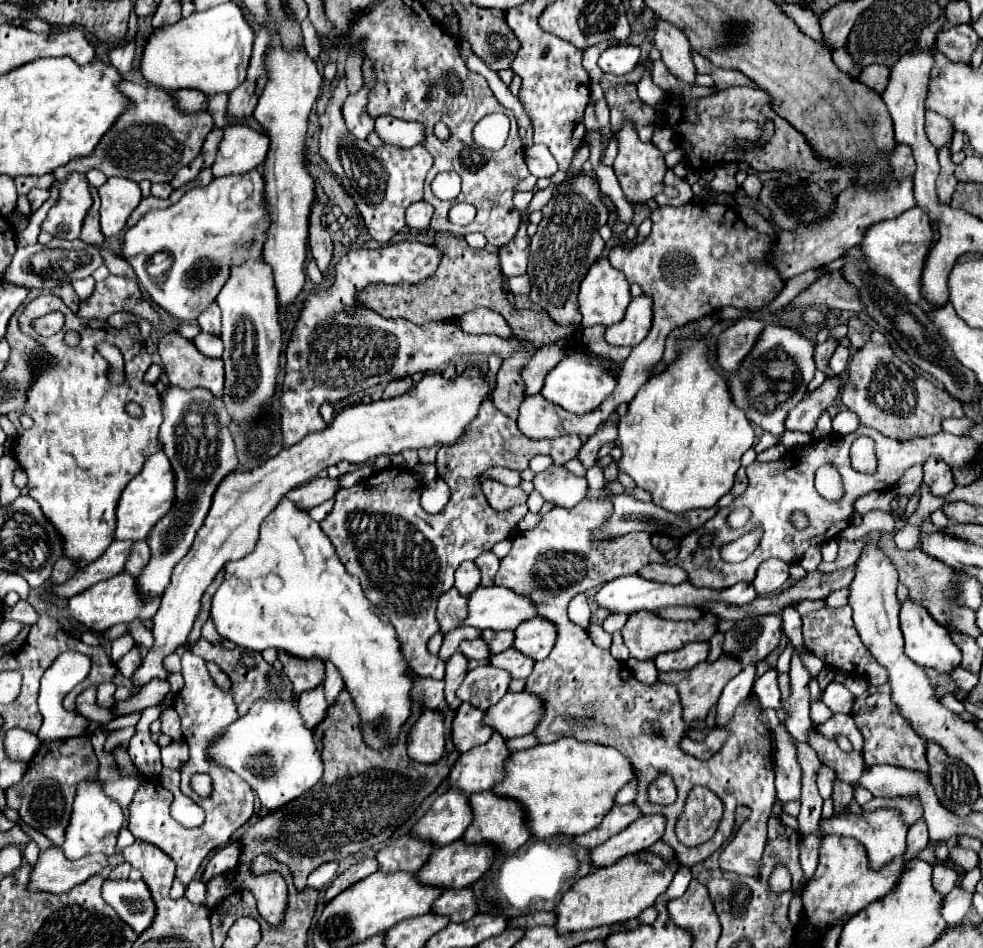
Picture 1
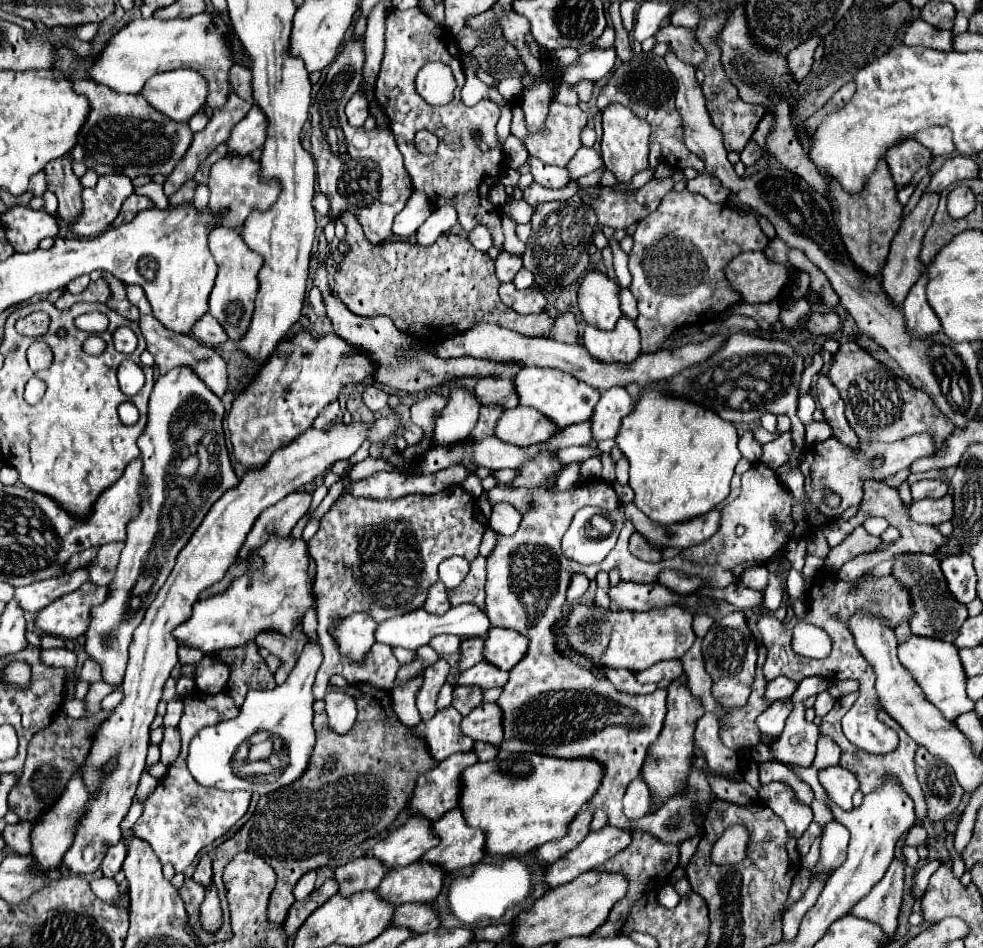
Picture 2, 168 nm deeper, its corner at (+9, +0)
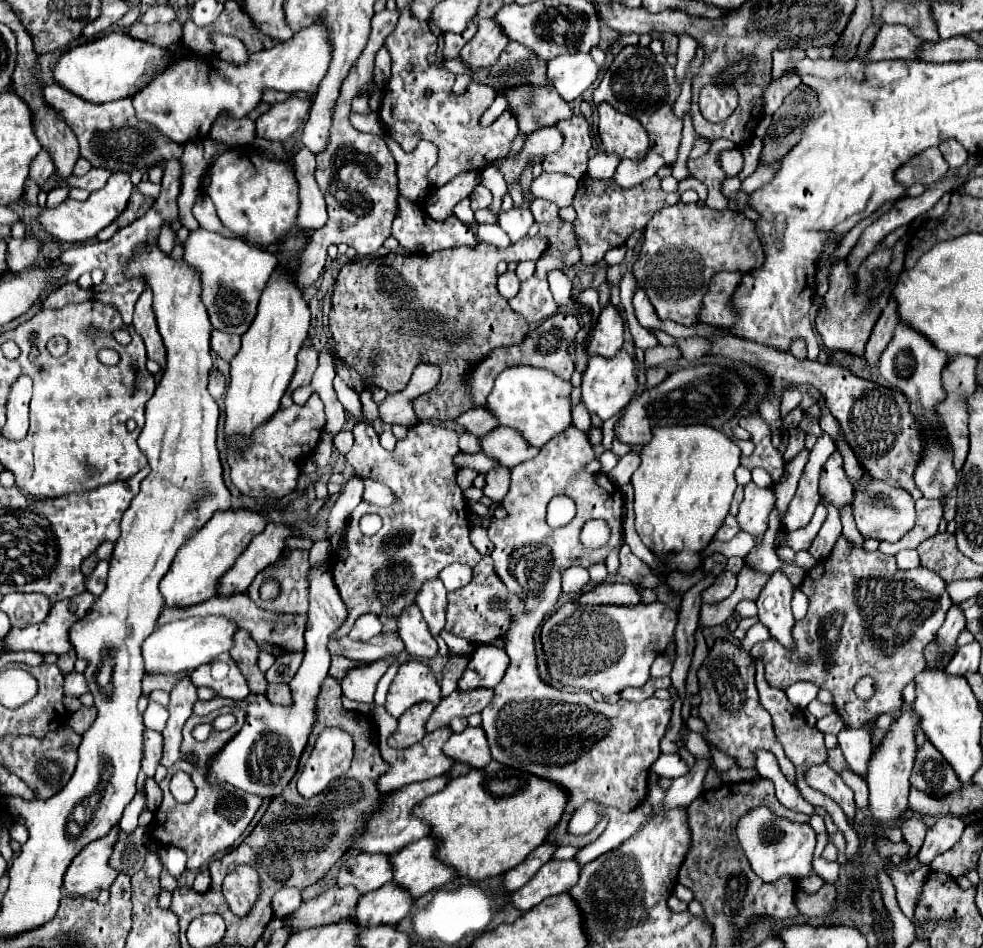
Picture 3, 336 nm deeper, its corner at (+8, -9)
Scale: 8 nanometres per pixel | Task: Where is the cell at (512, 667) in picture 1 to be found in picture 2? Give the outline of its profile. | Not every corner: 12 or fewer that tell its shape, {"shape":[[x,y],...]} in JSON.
{"shape":[[483,659],[457,685],[503,687],[509,671]]}

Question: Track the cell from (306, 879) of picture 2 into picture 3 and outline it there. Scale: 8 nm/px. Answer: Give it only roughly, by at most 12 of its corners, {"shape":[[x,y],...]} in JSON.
{"shape":[[282,888],[272,898],[274,918],[302,904],[300,890]]}

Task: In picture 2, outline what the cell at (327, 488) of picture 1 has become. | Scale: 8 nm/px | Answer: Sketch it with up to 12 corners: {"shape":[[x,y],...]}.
{"shape":[[295,491],[257,517],[239,553],[289,535],[309,511],[311,493]]}

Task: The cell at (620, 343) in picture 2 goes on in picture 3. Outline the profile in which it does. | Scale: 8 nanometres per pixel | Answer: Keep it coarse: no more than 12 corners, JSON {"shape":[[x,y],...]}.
{"shape":[[590,358],[580,402],[608,420],[632,400],[634,360]]}

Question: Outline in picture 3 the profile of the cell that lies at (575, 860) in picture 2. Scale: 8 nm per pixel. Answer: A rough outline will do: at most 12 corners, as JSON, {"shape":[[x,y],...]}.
{"shape":[[574,860],[546,862],[508,904],[526,912],[576,884]]}

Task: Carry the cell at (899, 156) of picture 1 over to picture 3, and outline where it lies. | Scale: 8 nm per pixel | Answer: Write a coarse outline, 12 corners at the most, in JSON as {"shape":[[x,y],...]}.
{"shape":[[928,148],[896,170],[896,180],[932,184],[948,164],[938,148]]}

